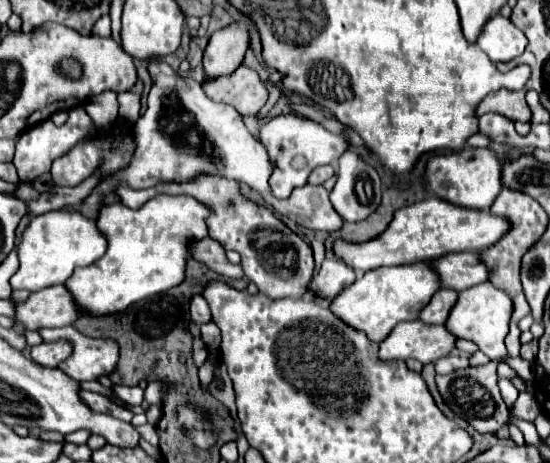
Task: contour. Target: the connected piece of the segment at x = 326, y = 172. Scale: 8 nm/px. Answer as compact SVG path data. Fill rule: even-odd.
M317 166L311 176L309 176L309 184L323 184L325 180L329 180L333 176L333 166Z

